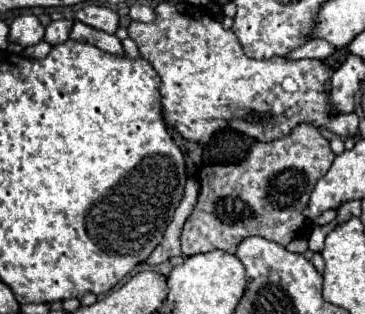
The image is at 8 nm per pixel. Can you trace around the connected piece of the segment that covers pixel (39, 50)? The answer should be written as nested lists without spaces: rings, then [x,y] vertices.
[[[41,40],[39,44],[25,48],[25,50],[23,50],[23,54],[25,54],[27,58],[45,58],[45,56],[49,54],[49,50],[51,50],[51,46],[49,46],[49,44],[45,44],[45,42]]]

